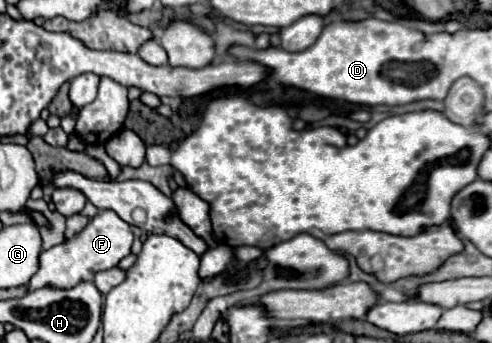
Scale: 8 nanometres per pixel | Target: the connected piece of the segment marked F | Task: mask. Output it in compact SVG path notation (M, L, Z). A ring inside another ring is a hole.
M103 210L99 212L81 234L75 238L41 252L39 256L39 270L29 282L29 290L37 290L43 286L55 286L55 288L73 288L81 280L91 280L97 272L115 268L125 256L131 254L133 246L133 230L131 226L121 220L113 210Z

